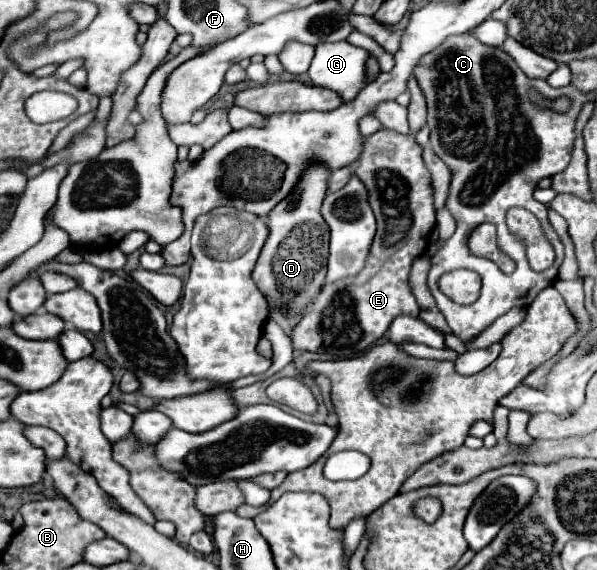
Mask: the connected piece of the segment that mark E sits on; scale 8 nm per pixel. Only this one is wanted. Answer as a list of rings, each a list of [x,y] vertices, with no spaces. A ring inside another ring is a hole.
[[[379,130],[365,140],[363,154],[355,164],[355,174],[369,192],[369,204],[377,218],[377,234],[365,268],[353,276],[325,286],[305,308],[303,318],[291,332],[293,348],[307,352],[327,352],[339,358],[357,356],[383,338],[389,322],[401,314],[417,316],[419,306],[407,278],[411,262],[423,254],[429,234],[435,228],[435,208],[431,178],[421,158],[421,146],[413,134]]]

